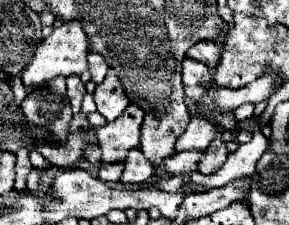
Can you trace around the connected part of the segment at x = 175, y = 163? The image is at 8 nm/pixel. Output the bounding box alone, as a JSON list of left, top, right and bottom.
[163,151,201,177]

